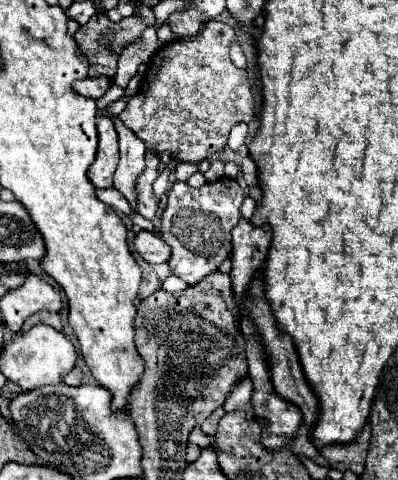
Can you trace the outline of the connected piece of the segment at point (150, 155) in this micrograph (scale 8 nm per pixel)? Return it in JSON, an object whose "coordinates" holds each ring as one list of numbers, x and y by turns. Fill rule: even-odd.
{"coordinates":[[154,150,146,152,146,168,138,178,136,184,136,192,138,192,138,214,142,214,144,218,152,220,156,210,158,210,158,198,154,196,152,184,158,178,158,154]]}

